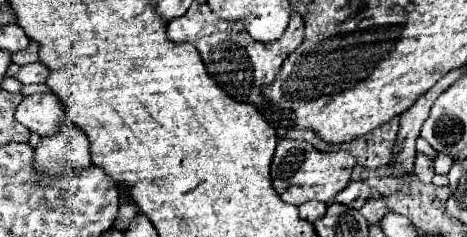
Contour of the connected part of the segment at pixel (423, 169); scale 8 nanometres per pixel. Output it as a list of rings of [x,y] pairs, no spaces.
[[[417,154],[417,158],[415,158],[415,174],[417,174],[417,178],[421,182],[431,184],[431,180],[435,176],[435,170],[433,170],[433,162],[425,154]]]

